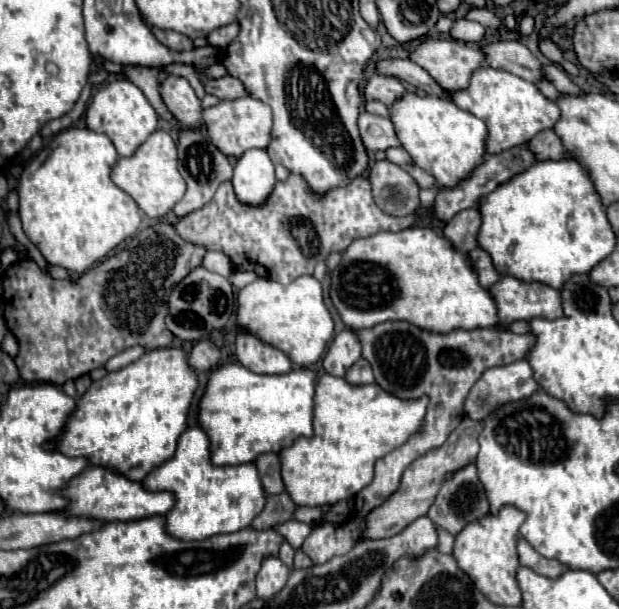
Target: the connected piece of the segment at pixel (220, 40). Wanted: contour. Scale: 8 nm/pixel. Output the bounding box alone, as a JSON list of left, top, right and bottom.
[207,21,239,49]

